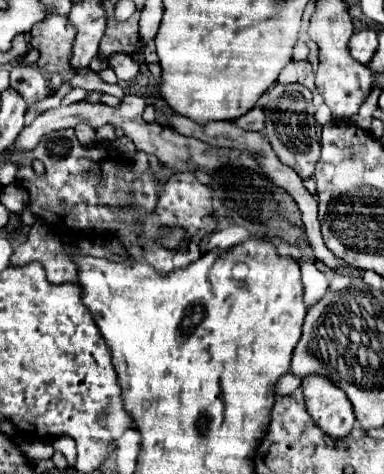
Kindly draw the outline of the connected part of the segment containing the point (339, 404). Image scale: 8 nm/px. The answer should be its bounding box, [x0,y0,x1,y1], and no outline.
[301,376,355,440]

